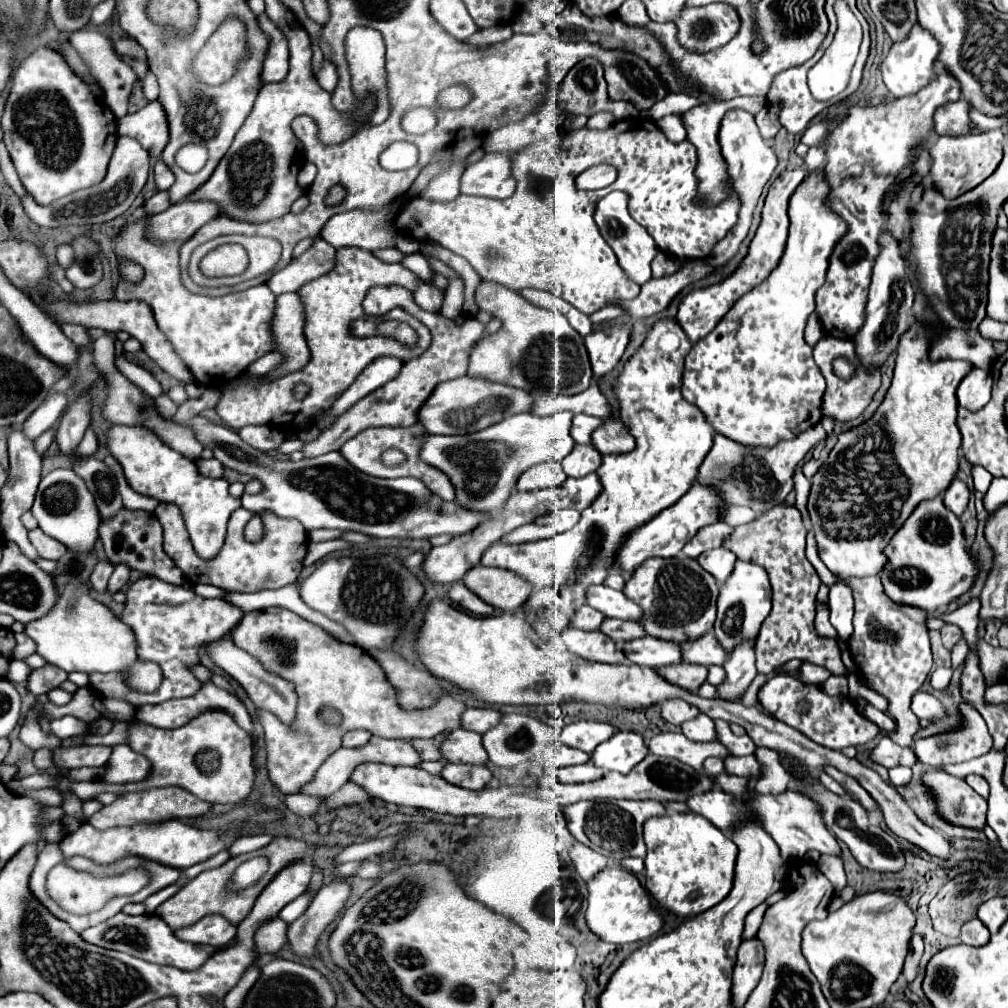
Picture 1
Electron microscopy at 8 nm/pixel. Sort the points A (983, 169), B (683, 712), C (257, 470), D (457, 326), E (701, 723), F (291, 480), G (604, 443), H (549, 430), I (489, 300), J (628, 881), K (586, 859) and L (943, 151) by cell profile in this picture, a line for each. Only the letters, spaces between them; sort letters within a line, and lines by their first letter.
A L
B
C F
D
E
G
H
I
J
K

